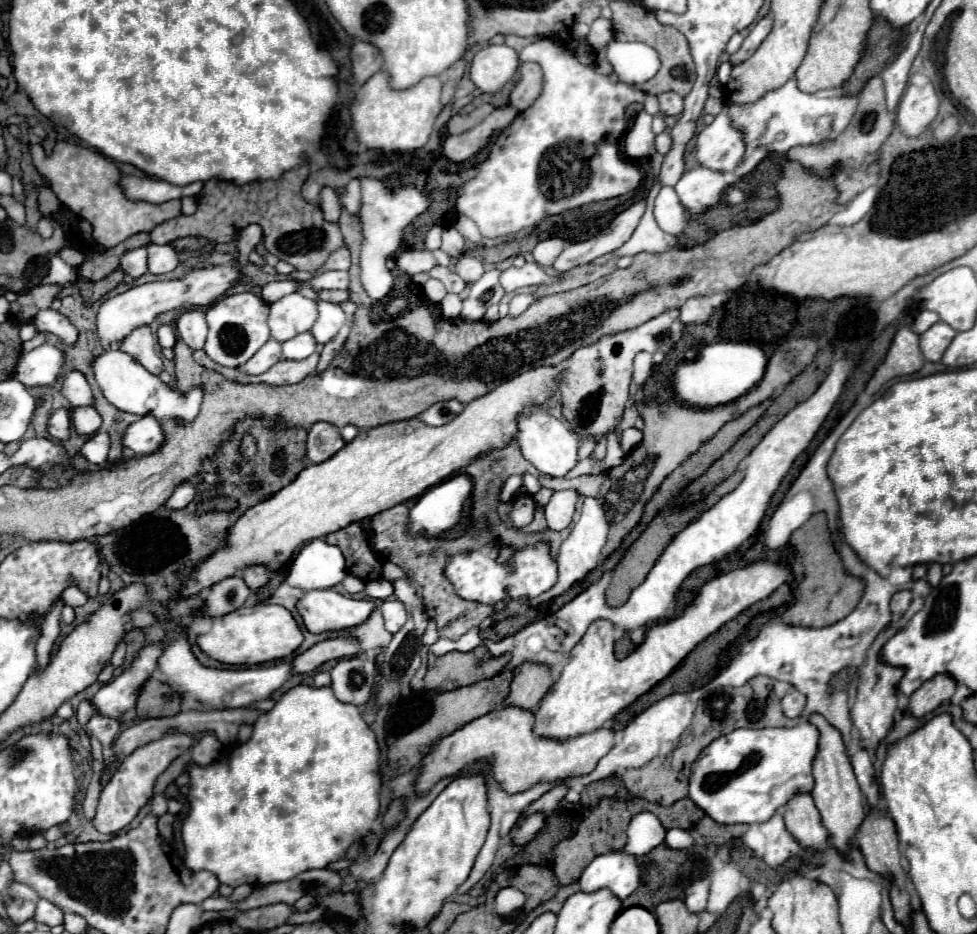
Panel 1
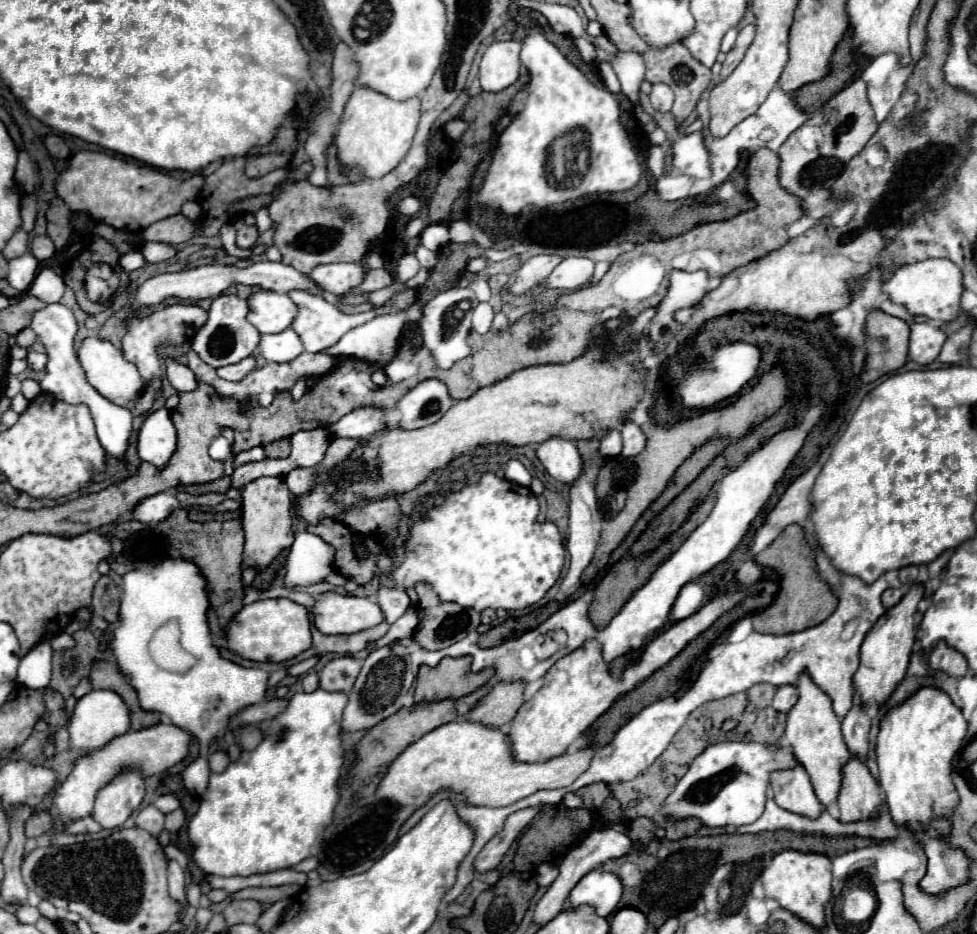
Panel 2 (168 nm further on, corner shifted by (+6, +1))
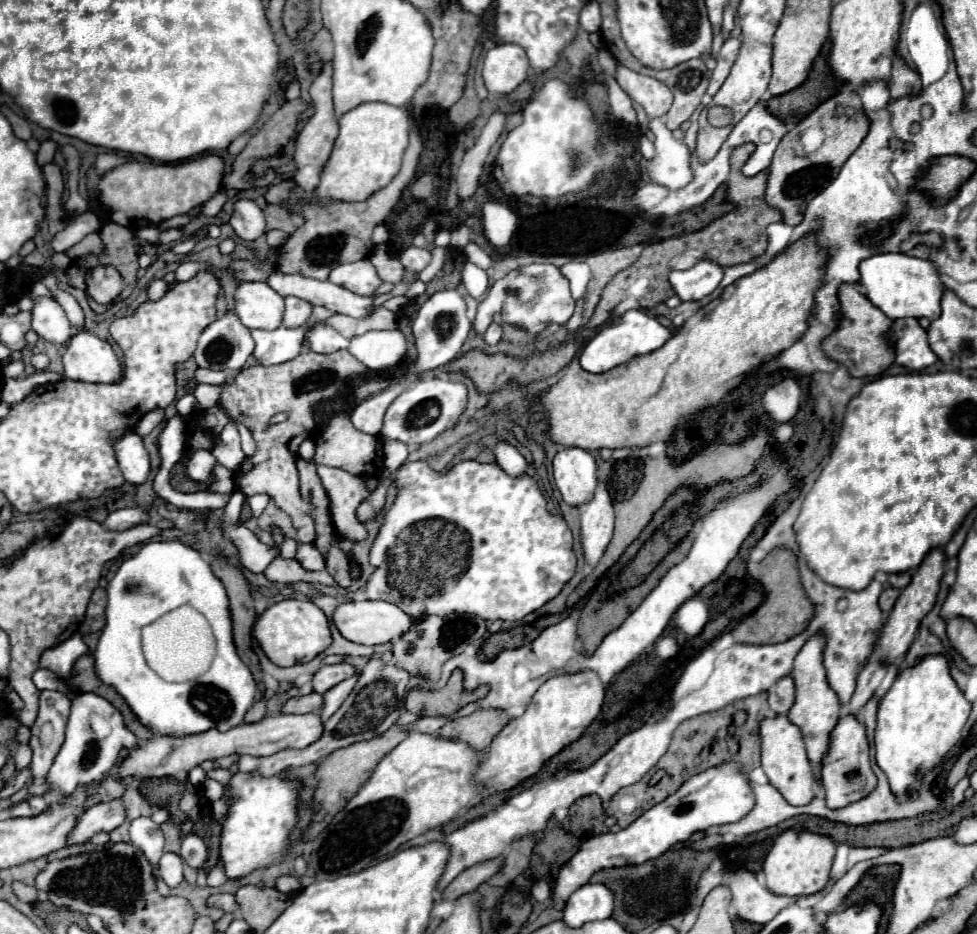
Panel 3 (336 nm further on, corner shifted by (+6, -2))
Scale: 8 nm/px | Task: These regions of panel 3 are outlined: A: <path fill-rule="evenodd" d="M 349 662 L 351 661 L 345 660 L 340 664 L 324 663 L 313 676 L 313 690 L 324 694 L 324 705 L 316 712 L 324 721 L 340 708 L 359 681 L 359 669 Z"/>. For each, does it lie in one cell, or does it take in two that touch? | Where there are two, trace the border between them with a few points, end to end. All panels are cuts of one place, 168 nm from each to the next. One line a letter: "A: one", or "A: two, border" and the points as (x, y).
A: two, border (358, 669), (340, 681), (323, 693)

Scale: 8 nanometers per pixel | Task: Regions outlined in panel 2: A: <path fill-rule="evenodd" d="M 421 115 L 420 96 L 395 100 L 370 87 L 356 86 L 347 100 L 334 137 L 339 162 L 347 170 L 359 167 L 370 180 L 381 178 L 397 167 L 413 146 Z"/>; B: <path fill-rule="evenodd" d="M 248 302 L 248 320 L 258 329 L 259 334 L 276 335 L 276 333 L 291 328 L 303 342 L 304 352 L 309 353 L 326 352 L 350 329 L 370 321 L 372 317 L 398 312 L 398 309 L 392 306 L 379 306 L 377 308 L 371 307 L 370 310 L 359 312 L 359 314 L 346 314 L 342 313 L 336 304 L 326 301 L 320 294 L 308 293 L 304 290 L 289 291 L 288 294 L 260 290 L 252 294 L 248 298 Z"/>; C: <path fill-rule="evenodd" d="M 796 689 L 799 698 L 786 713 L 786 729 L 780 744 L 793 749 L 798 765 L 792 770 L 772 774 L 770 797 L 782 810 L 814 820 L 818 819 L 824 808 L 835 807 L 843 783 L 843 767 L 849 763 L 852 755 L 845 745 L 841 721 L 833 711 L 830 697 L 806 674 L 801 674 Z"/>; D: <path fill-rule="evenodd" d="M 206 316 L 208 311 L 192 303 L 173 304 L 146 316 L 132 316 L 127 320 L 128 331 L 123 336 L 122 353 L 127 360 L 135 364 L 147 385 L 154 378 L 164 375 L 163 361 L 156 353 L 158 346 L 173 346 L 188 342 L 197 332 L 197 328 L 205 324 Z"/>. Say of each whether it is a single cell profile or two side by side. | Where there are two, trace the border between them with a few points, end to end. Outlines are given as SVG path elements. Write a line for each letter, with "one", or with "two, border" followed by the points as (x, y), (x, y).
A: one
B: two, border (288, 294), (297, 307), (291, 327)
C: two, border (798, 764), (802, 766), (809, 778), (814, 795), (824, 807)
D: one

